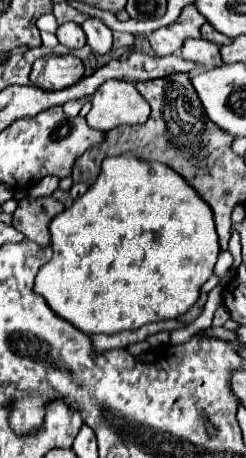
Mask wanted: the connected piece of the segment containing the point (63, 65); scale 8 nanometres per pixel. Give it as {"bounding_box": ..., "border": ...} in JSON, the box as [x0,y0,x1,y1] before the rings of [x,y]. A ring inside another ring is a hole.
{"bounding_box":[30,55,84,91],"border":[[[46,55],[34,61],[30,81],[36,87],[58,91],[74,85],[82,79],[84,65],[74,55]]]}

